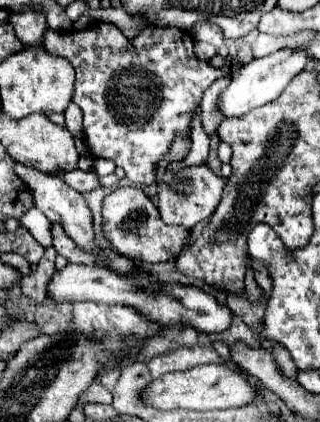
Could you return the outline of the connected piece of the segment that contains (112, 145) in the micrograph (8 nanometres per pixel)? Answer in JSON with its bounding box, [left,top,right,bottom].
[43,23,225,185]

